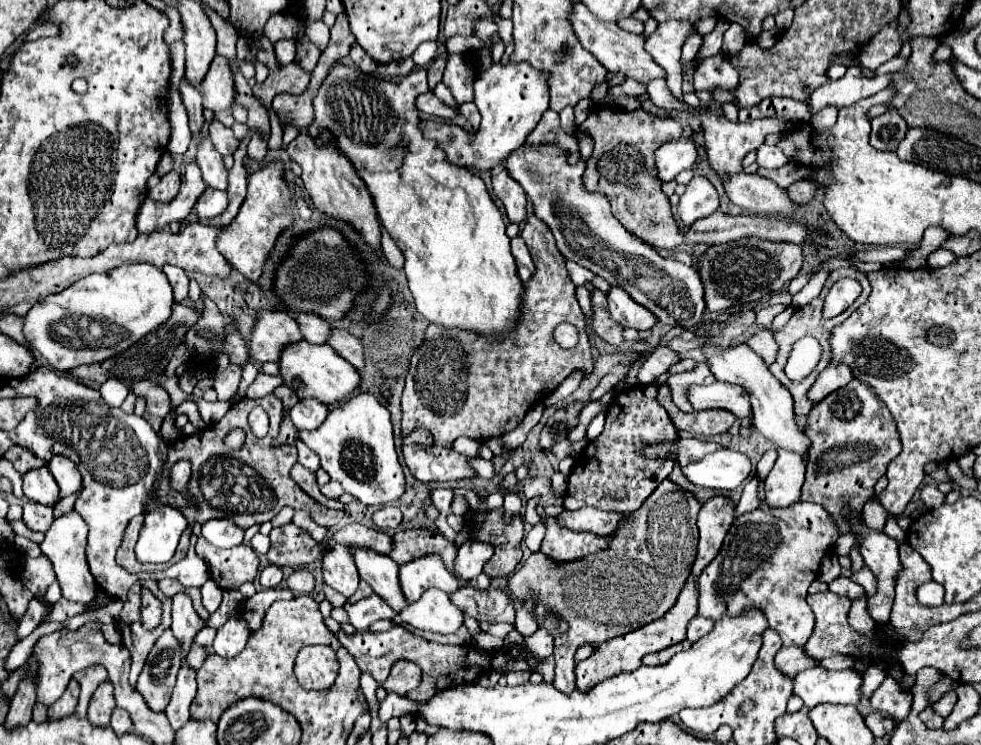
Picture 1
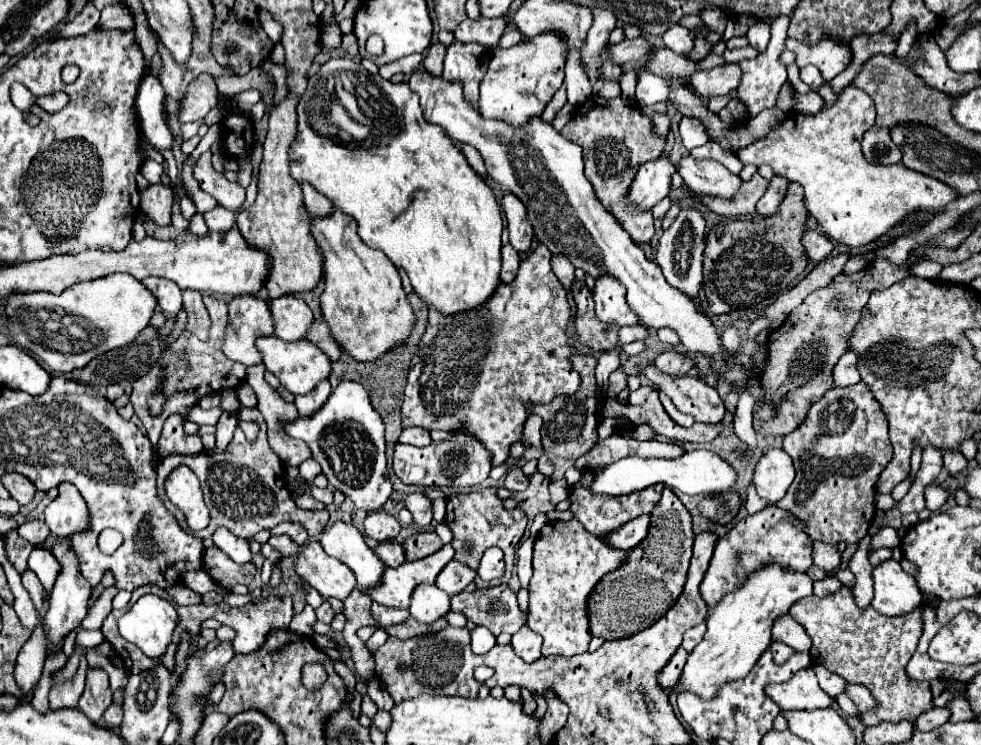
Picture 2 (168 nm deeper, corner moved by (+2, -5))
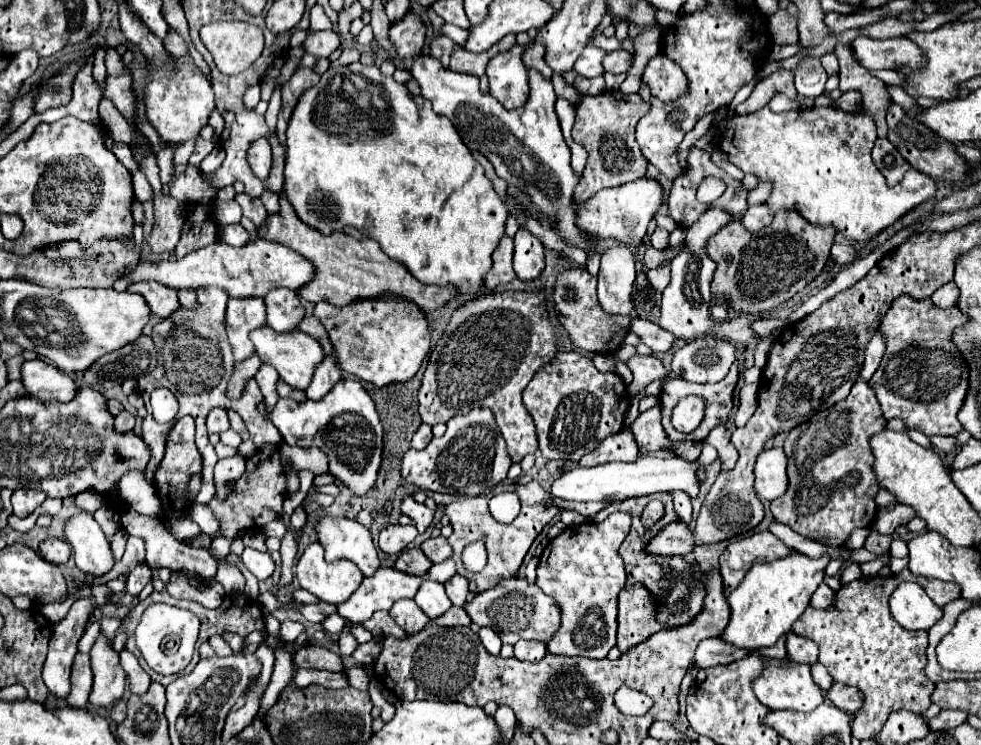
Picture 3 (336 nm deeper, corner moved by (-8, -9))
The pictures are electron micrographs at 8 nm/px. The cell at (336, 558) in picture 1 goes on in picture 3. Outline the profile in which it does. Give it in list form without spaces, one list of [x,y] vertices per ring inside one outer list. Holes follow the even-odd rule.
[[[311,543],[297,559],[295,577],[305,591],[313,593],[319,601],[333,605],[347,601],[363,581],[363,573],[355,563],[347,559],[327,563],[319,543]]]

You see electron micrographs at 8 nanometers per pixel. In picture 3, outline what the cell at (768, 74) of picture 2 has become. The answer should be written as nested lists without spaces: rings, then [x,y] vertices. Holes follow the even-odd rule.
[[[767,105],[749,115],[731,115],[727,117],[727,107],[721,107],[711,121],[709,131],[695,141],[697,149],[713,153],[715,145],[729,157],[729,161],[739,167],[743,173],[755,175],[759,181],[769,181],[773,185],[771,195],[765,205],[771,207],[773,213],[779,209],[799,211],[803,219],[813,225],[833,225],[851,241],[869,241],[885,227],[893,225],[901,215],[905,215],[915,205],[931,199],[935,195],[935,181],[923,175],[917,169],[909,169],[901,183],[895,187],[887,187],[883,175],[871,161],[871,149],[877,139],[875,123],[867,115],[865,109],[857,113],[845,113],[837,107],[813,107],[789,113],[773,113]],[[721,121],[727,121],[721,131],[717,127]]]

